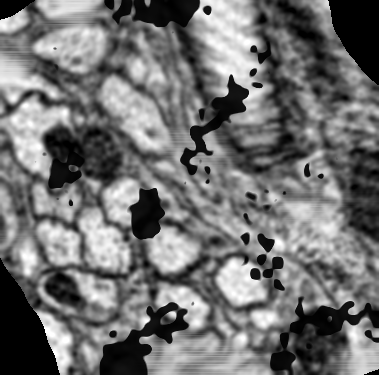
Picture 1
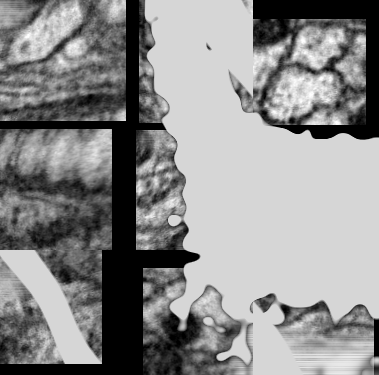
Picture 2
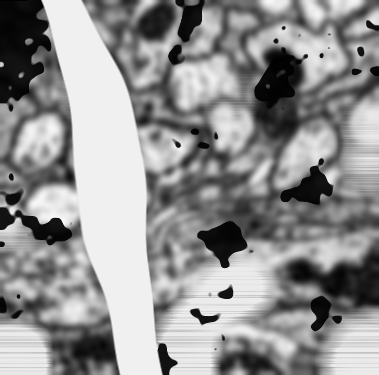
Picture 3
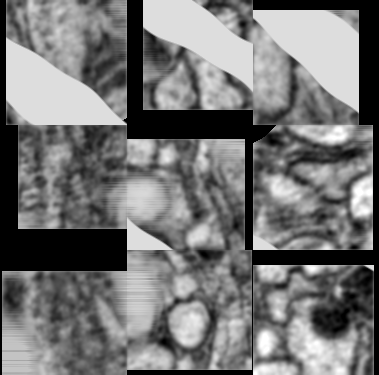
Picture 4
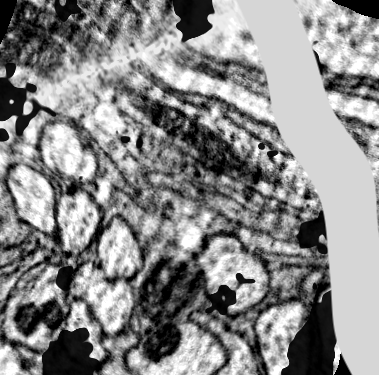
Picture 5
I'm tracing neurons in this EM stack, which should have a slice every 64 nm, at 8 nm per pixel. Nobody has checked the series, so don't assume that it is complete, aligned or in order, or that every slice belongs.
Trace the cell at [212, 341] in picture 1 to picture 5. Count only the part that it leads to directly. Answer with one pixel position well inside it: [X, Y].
[6, 228]

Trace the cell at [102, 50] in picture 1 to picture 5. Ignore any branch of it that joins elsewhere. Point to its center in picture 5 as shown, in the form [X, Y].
[285, 337]

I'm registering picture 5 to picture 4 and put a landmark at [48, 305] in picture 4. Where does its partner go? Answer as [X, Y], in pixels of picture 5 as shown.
[201, 101]

